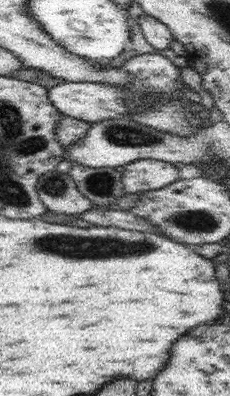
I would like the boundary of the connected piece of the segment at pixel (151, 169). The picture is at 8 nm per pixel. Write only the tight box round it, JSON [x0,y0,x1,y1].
[123,159,180,194]

